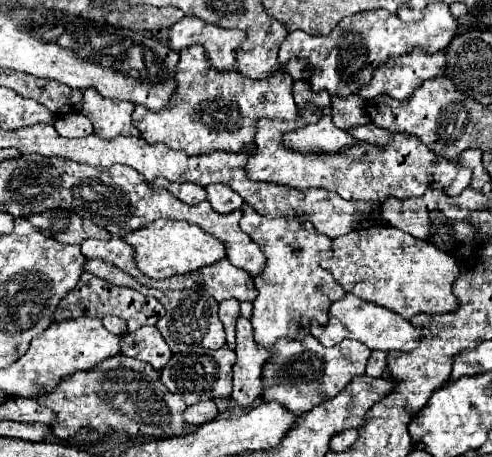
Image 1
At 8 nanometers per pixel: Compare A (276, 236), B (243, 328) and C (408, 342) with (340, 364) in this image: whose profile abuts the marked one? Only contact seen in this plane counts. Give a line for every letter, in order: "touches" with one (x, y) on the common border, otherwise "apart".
A: touches (288, 337)
B: touches (261, 376)
C: touches (340, 342)

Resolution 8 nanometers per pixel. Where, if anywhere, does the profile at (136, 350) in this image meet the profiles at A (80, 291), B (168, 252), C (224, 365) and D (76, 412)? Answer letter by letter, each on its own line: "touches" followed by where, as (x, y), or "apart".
A: touches (140, 327)
B: apart
C: touches (166, 363)
D: touches (140, 360)

